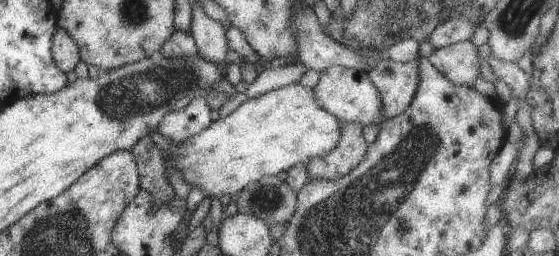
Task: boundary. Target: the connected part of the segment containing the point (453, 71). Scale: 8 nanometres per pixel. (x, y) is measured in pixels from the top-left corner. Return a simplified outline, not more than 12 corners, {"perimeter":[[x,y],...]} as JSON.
{"perimeter":[[471,41],[428,58],[452,83],[473,87],[480,75]]}

